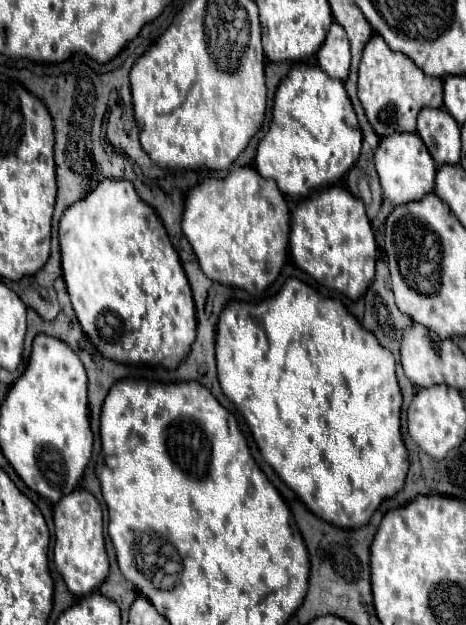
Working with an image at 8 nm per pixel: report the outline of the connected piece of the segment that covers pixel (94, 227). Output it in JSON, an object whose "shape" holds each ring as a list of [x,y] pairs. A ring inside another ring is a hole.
{"shape":[[[105,179],[105,181],[101,181],[91,193],[87,193],[87,197],[77,201],[75,205],[71,205],[63,213],[61,223],[59,223],[59,241],[61,241],[61,261],[63,261],[63,277],[65,277],[67,293],[71,297],[73,309],[77,313],[77,319],[79,319],[83,331],[87,333],[91,343],[97,347],[97,351],[101,355],[105,355],[107,359],[115,361],[115,363],[151,363],[151,365],[161,365],[165,369],[177,369],[187,359],[187,355],[191,351],[191,345],[195,341],[195,331],[197,331],[191,287],[189,287],[189,281],[185,277],[179,255],[177,255],[175,247],[171,245],[171,241],[167,237],[167,231],[163,229],[163,223],[159,221],[157,213],[147,203],[143,203],[139,199],[133,185],[127,179]]]}

